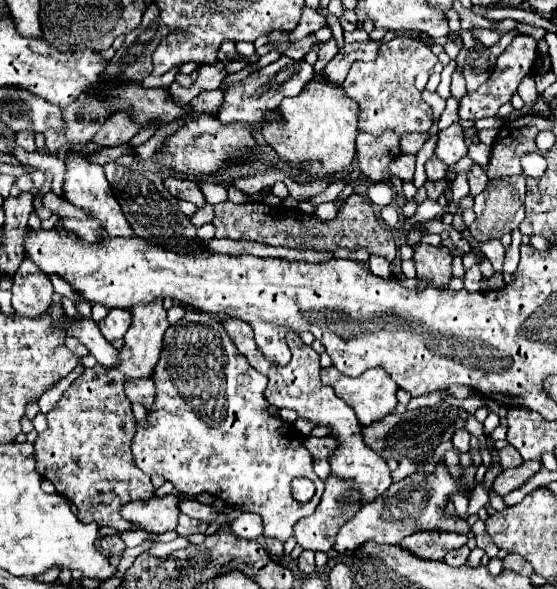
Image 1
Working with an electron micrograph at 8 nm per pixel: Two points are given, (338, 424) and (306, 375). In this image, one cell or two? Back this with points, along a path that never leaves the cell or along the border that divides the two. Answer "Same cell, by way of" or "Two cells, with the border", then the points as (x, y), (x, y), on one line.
Same cell, by way of (312, 402)

